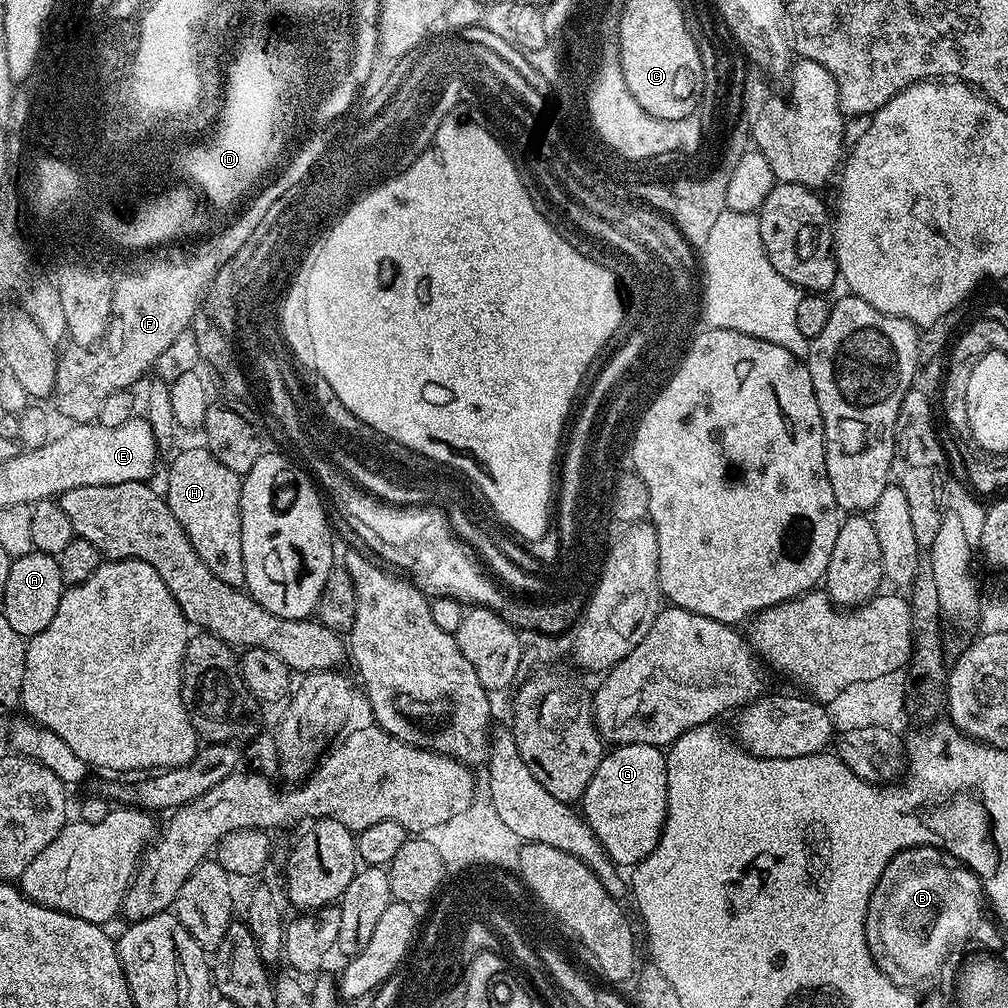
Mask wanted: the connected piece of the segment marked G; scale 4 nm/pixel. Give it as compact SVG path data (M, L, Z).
M618 744L605 751L590 786L586 786L582 815L613 863L631 870L654 854L668 813L668 758L665 749L649 744Z

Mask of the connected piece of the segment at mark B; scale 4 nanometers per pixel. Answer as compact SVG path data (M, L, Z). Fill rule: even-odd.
M907 848L893 857L882 870L882 876L870 894L870 902L866 910L866 946L872 955L872 961L900 988L911 989L919 986L922 977L928 976L944 956L964 940L964 936L972 936L980 928L980 892L976 892L976 880L960 868L960 864L952 864L948 856L940 856L940 852L928 852L928 848Z

